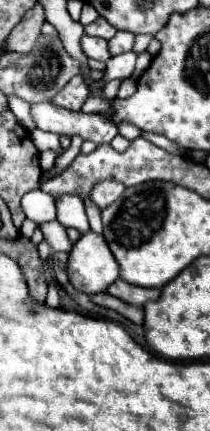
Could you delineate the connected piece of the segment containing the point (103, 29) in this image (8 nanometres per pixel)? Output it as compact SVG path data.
M99 17L97 21L93 21L91 25L85 27L85 33L91 35L91 37L101 37L101 39L107 39L109 41L117 33L117 29L109 27L109 21L105 21L103 17Z

